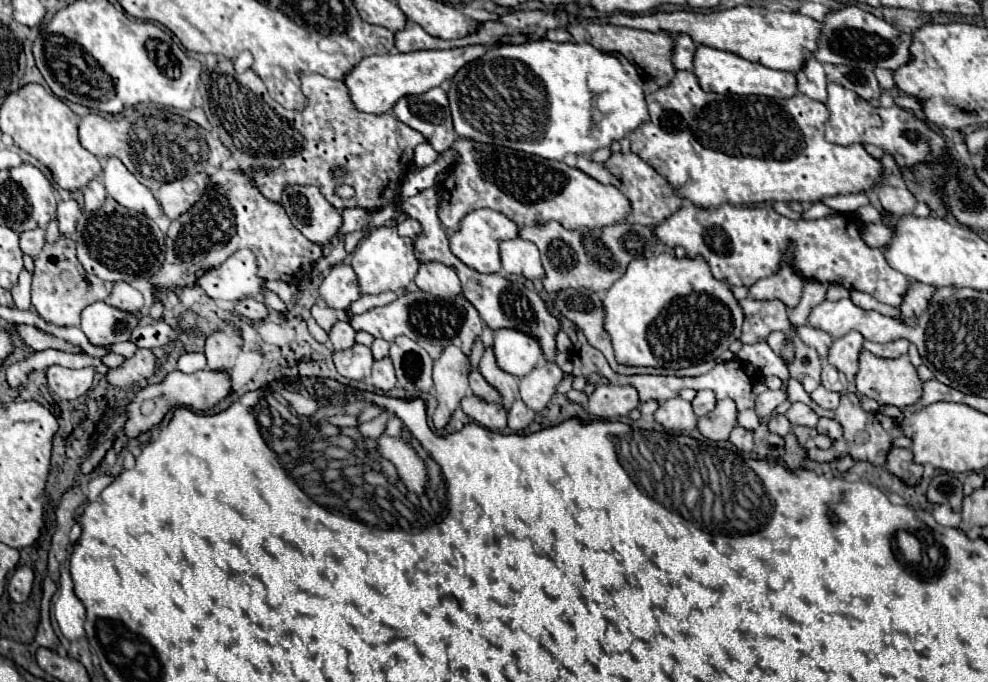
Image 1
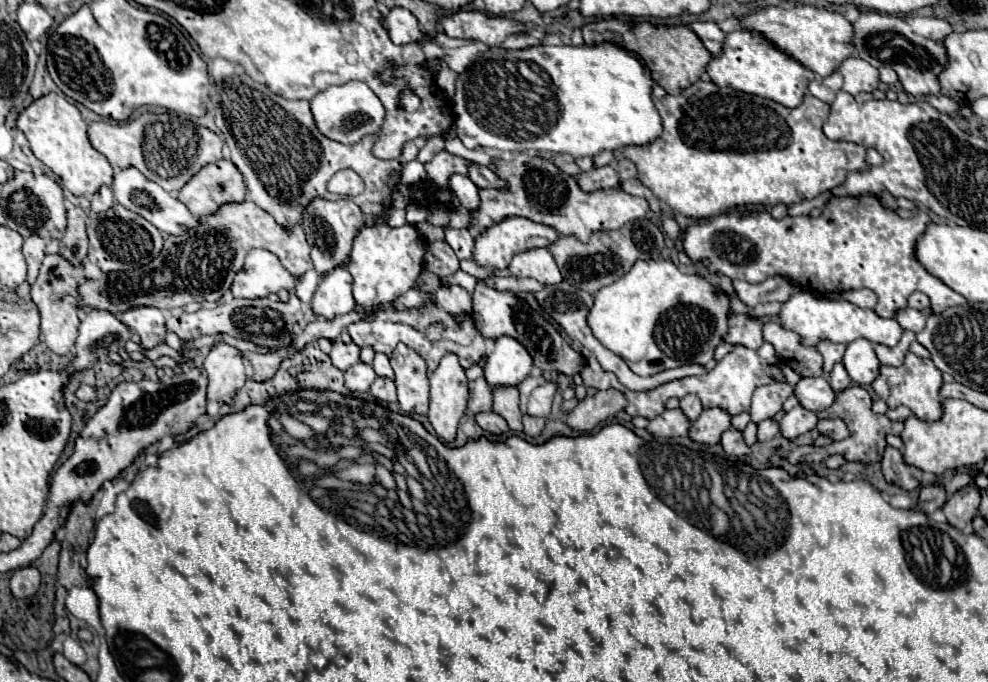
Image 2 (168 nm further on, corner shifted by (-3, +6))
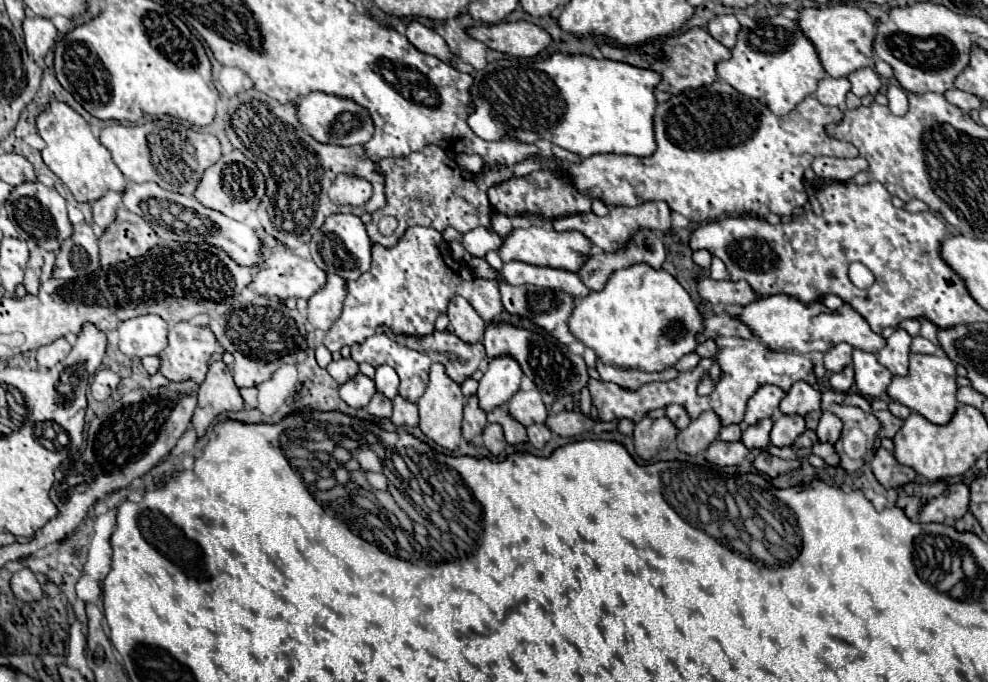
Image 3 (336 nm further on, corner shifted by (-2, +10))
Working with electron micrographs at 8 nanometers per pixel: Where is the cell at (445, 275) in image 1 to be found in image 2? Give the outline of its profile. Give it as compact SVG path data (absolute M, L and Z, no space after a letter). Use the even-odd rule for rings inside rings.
M440 284L434 292L436 302L450 314L470 314L472 312L472 296L458 284Z

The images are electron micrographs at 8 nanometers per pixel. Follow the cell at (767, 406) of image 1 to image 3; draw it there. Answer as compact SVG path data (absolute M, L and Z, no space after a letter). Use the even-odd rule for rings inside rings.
M767 384L767 386L759 388L747 404L747 414L745 414L743 424L751 426L763 418L769 418L777 410L783 396L785 396L785 392L781 392L781 388L777 388L777 386Z

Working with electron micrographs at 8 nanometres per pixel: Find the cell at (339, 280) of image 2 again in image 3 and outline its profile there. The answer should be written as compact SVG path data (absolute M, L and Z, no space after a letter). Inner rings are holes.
M329 274L325 288L321 288L309 298L307 306L309 324L317 330L327 332L333 326L333 322L341 316L343 300L345 300L345 280L337 274Z

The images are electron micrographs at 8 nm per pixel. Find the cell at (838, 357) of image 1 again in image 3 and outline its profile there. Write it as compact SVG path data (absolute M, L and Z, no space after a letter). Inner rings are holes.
M855 348L853 366L855 366L855 384L863 396L879 398L887 392L893 374L877 362L875 354Z

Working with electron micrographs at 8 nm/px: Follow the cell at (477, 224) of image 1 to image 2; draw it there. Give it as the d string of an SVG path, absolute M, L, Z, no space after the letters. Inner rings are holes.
M508 216L506 220L500 220L498 224L486 228L482 234L476 236L474 240L474 254L472 254L472 262L486 266L486 268L508 268L512 254L534 248L534 246L548 246L550 242L554 242L558 238L558 232L550 226L544 224L536 224L532 220L520 218L520 216Z

